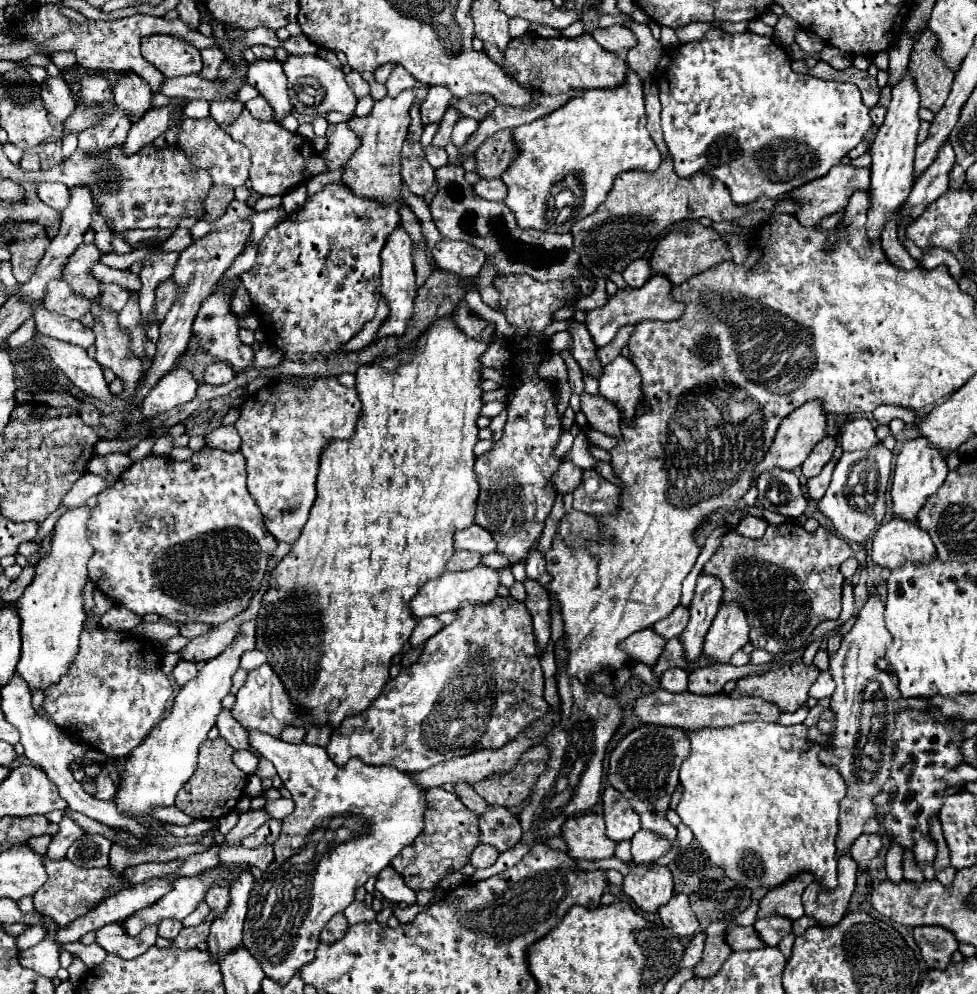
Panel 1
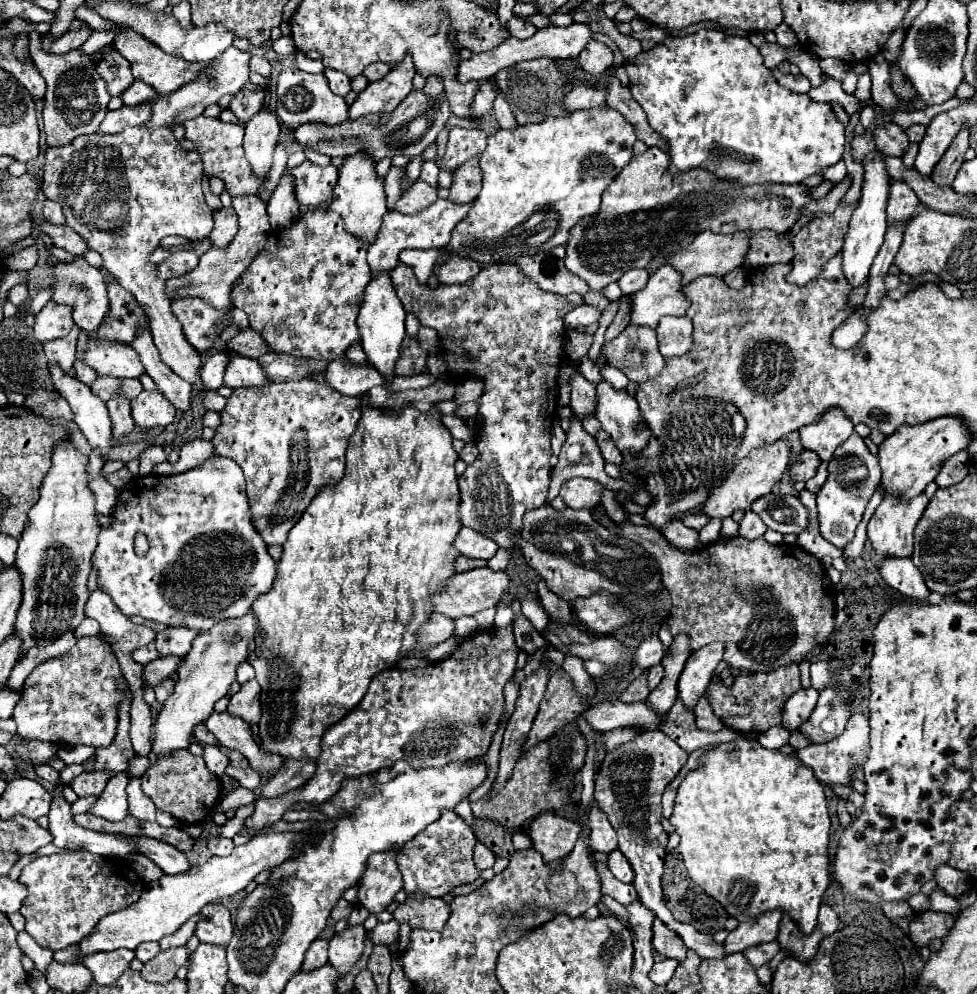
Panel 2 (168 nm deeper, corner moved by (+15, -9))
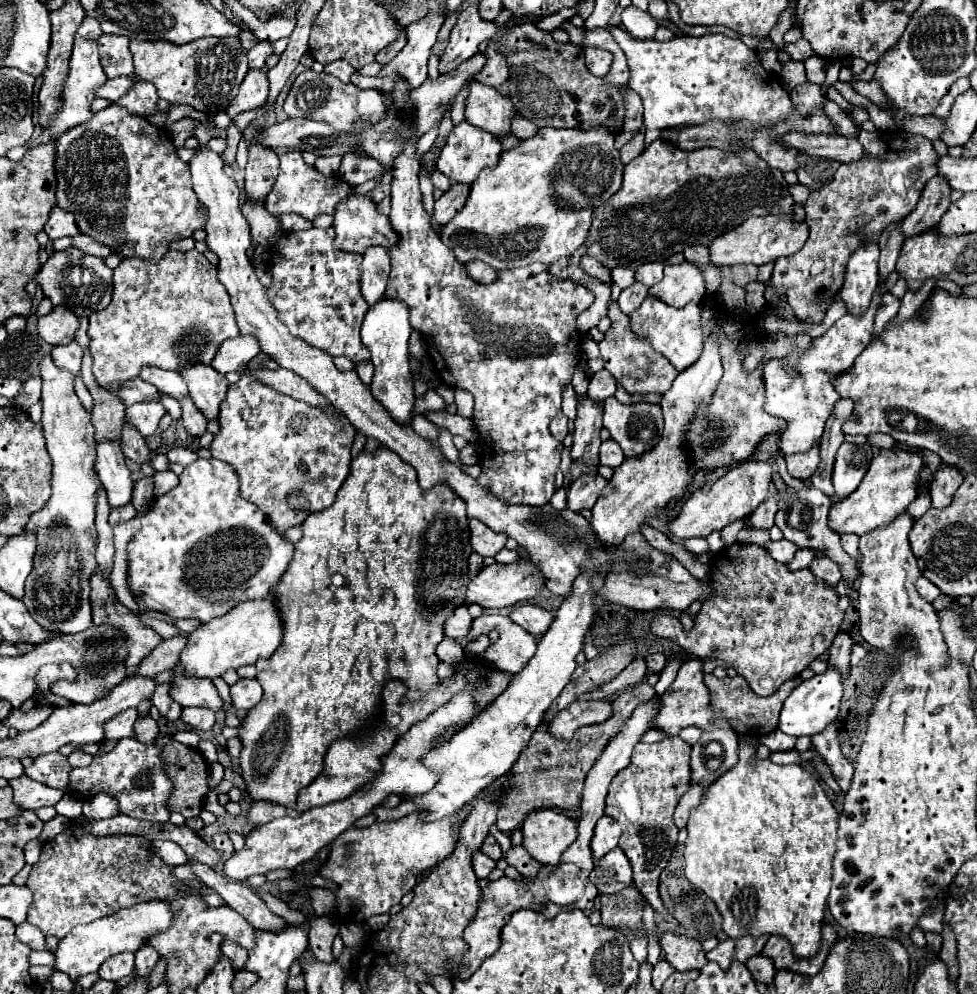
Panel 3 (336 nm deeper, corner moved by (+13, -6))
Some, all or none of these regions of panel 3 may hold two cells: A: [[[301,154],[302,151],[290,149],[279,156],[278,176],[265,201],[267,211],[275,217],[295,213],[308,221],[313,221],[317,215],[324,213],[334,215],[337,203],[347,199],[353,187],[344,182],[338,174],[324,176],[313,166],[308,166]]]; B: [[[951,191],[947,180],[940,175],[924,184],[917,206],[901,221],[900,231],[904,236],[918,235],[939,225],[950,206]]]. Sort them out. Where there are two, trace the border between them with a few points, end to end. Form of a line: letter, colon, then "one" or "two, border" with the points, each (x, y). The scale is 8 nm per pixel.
A: one
B: one

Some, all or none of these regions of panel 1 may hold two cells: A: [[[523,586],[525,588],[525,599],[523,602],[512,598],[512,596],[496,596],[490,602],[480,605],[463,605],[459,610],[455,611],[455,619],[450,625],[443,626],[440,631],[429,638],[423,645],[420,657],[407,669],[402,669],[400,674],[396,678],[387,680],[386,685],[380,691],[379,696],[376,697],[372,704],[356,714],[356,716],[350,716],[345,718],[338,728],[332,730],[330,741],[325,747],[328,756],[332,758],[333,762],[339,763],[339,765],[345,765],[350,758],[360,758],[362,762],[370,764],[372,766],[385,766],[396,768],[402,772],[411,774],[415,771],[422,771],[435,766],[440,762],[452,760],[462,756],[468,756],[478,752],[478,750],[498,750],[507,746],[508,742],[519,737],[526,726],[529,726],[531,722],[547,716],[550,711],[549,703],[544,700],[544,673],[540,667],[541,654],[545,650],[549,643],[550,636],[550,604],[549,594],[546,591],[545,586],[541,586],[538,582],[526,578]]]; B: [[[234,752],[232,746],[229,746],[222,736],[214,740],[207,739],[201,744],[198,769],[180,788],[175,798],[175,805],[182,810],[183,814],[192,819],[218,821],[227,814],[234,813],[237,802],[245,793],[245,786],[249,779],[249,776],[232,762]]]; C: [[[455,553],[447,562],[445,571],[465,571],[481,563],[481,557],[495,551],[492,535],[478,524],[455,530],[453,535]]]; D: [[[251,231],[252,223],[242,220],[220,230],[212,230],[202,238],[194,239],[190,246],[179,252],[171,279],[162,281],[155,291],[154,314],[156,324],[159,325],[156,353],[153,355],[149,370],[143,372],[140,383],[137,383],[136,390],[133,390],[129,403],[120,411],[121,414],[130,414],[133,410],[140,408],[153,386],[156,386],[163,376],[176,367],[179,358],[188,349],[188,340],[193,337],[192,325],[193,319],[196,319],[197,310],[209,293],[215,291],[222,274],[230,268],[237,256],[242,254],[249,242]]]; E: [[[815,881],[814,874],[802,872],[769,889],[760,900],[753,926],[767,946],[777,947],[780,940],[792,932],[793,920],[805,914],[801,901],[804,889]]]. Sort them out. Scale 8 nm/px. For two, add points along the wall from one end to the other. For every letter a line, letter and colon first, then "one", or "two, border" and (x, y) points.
A: two, border (523, 602), (531, 616), (533, 633), (540, 654)
B: one
C: two, border (455, 553), (460, 550), (466, 550), (478, 553), (481, 556)
D: two, border (171, 278), (174, 284), (175, 297), (159, 325)
E: two, border (757, 918), (770, 913), (779, 913), (792, 920)

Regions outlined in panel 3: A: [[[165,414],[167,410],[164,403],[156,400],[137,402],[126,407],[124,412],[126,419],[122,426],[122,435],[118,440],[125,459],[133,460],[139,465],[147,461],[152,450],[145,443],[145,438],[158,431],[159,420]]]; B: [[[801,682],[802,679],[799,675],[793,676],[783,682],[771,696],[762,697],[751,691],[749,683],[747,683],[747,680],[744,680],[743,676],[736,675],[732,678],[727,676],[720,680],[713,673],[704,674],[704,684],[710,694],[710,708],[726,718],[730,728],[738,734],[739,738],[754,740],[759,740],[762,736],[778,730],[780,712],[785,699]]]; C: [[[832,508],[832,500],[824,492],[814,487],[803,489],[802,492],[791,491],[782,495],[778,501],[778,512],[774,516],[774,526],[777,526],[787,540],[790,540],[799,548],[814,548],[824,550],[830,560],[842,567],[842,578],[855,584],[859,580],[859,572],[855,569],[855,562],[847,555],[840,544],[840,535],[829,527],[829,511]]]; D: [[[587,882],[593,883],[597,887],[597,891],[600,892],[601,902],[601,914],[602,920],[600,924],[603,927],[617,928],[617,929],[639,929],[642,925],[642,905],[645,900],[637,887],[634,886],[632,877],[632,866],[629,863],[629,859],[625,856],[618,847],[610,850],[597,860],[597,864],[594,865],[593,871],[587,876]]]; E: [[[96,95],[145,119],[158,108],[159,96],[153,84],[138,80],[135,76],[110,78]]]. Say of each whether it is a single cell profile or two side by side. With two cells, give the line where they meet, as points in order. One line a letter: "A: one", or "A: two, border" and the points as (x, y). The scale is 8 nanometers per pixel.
A: two, border (125, 420), (135, 429), (144, 439)
B: one
C: one
D: two, border (633, 885), (623, 887), (615, 893), (600, 894)
E: two, border (136, 79), (134, 84), (117, 102)

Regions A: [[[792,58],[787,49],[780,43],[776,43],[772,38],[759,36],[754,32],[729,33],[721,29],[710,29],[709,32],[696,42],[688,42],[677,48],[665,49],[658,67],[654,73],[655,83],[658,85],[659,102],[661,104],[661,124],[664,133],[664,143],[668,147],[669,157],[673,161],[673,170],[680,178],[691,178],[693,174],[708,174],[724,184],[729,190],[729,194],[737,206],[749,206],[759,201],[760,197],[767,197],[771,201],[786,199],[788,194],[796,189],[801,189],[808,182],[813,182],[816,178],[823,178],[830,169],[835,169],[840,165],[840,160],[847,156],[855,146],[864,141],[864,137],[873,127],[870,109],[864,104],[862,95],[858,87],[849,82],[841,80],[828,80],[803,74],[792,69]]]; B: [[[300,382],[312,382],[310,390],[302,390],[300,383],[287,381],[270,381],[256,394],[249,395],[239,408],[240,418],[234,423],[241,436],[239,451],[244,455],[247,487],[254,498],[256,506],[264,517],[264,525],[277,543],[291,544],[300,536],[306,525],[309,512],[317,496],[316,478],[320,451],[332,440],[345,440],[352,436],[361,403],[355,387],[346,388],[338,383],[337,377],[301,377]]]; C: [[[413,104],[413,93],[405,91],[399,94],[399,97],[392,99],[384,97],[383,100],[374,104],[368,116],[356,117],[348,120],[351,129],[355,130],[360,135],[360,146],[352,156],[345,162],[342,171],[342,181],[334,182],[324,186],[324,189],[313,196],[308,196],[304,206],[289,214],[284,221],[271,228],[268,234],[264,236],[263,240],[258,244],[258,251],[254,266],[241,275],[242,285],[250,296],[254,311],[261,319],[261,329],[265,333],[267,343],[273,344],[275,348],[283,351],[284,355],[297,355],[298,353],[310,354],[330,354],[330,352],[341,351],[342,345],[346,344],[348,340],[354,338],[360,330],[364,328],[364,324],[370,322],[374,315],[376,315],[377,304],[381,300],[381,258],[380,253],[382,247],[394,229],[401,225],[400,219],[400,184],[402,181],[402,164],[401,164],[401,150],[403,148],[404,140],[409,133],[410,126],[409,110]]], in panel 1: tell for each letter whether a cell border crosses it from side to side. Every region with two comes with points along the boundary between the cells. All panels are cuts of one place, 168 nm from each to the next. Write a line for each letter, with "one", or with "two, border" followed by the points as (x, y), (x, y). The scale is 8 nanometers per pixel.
A: one
B: one
C: two, border (341, 182), (358, 196), (385, 202), (399, 199)

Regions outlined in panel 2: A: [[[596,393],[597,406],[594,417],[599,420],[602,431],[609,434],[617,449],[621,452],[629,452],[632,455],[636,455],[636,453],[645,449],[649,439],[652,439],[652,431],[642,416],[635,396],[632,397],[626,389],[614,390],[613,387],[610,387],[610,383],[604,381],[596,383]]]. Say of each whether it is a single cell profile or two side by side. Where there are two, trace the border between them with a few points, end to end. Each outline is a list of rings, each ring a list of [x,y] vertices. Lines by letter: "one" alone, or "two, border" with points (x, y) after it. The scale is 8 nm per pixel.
A: one

